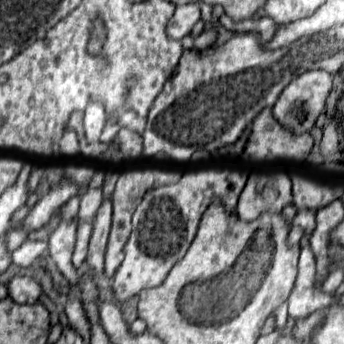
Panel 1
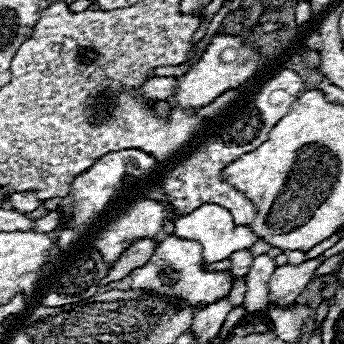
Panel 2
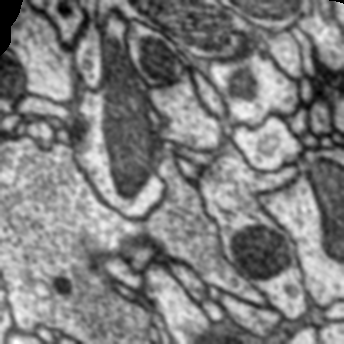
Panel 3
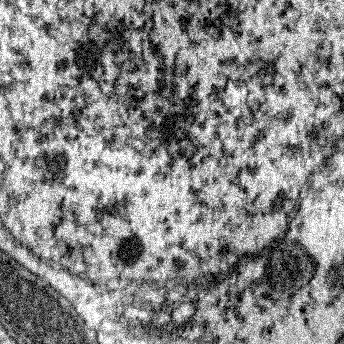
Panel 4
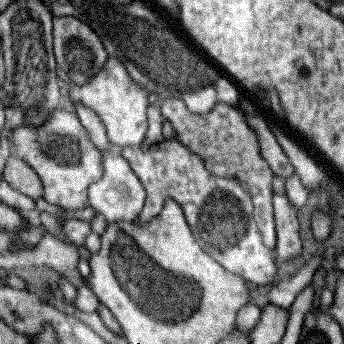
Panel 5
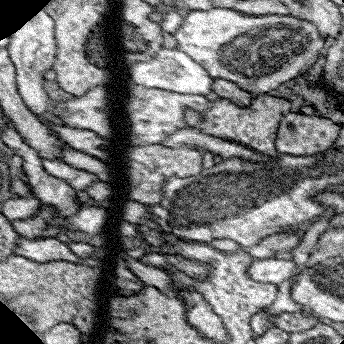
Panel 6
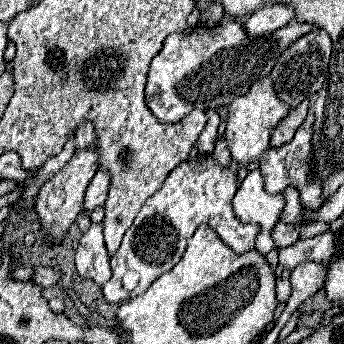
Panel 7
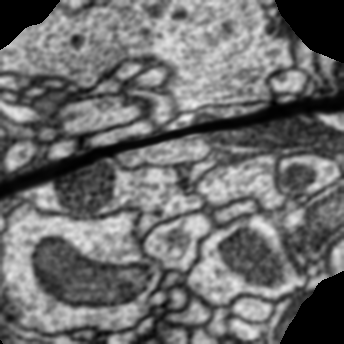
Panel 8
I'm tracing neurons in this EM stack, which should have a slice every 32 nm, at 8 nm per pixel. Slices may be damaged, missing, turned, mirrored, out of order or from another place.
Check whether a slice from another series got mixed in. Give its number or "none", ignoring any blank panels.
4

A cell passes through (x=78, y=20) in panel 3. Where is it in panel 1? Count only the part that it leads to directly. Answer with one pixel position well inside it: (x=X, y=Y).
(x=284, y=9)

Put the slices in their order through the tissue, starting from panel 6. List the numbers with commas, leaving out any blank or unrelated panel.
6, 1, 8, 5, 3, 2, 7

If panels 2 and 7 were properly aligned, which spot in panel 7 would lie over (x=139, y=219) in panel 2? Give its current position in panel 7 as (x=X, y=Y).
(x=251, y=142)

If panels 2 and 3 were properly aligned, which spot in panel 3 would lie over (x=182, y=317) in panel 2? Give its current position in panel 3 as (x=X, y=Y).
(x=261, y=53)

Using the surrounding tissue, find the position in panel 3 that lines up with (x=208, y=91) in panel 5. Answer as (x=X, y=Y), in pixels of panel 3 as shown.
(x=144, y=194)

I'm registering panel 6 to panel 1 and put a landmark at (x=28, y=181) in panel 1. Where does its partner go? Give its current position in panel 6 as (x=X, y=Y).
(x=70, y=251)

